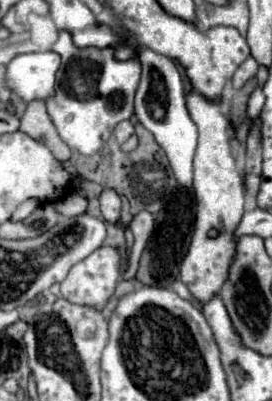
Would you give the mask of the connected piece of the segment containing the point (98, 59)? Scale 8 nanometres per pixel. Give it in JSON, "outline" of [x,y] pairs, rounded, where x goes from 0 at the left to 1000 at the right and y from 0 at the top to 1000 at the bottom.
{"outline":[[[217,77],[210,107],[188,117],[224,137],[232,157],[210,187],[202,247],[173,247],[173,277],[210,317],[217,342],[298,387],[349,387],[408,342],[423,312],[489,287],[489,242],[511,207],[511,147],[438,157],[408,122],[290,122],[261,107],[246,77]]]}

